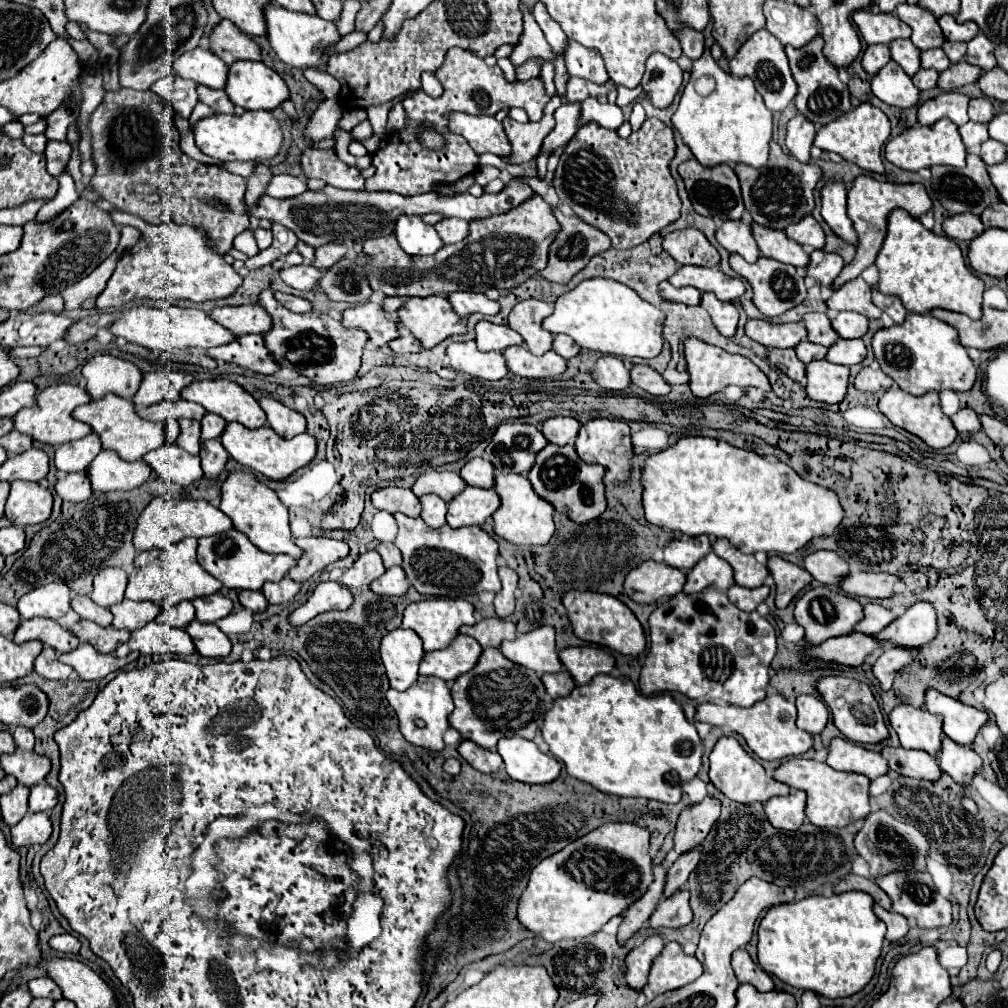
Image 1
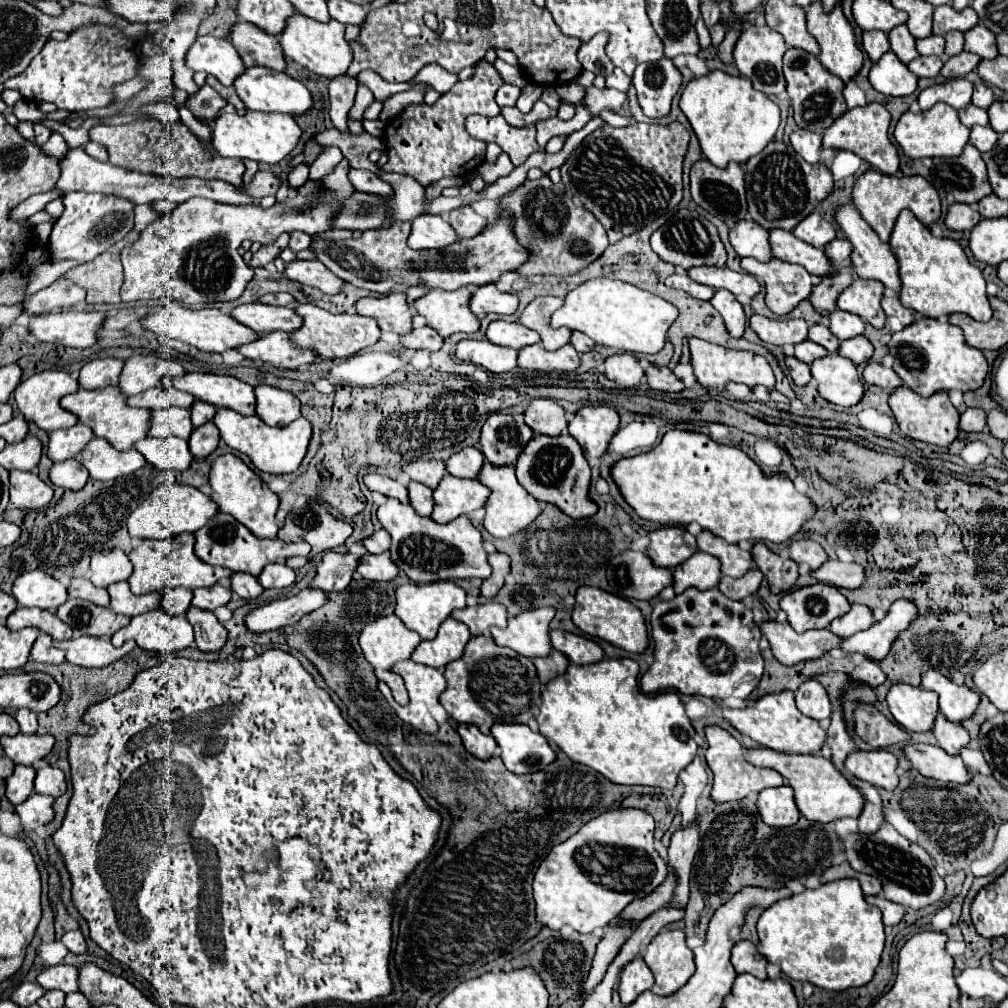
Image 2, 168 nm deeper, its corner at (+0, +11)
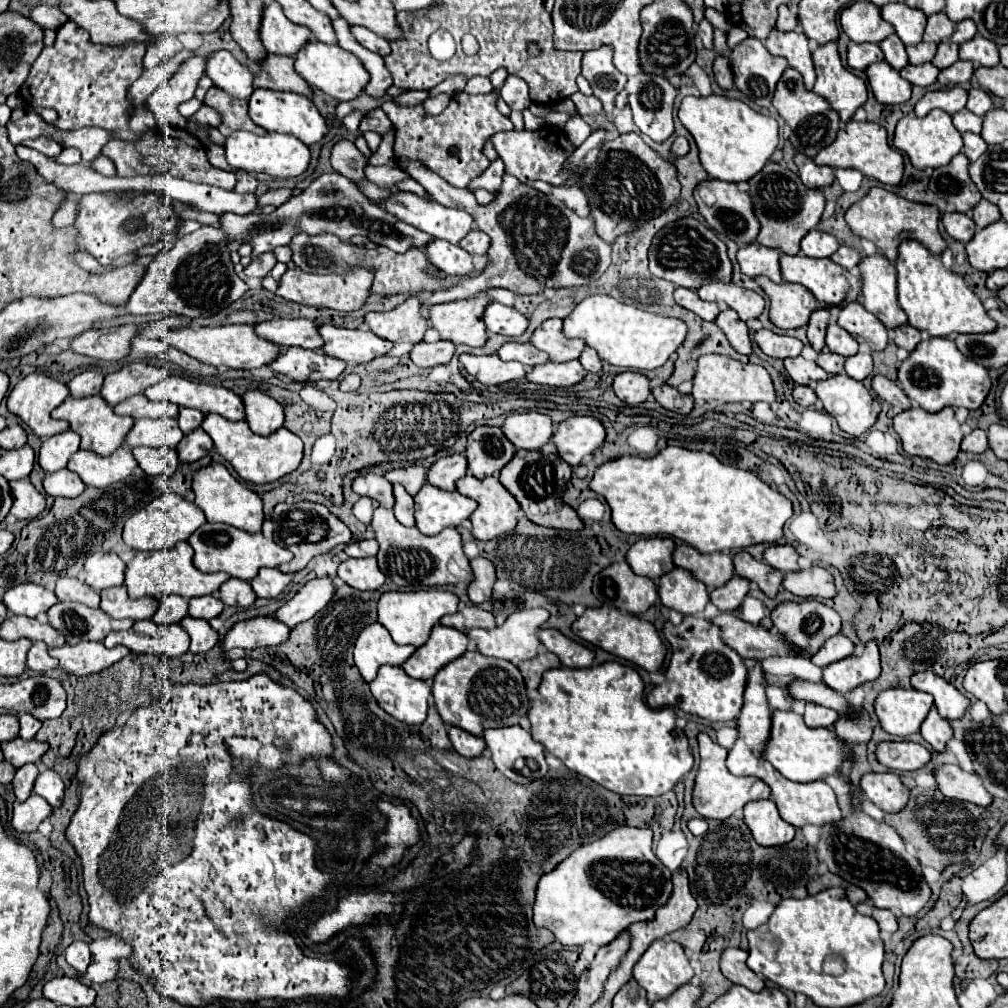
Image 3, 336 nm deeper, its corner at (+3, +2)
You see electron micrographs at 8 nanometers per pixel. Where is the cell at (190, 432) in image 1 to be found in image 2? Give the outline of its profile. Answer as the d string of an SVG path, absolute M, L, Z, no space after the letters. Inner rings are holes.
M167 407L161 411L151 411L151 423L149 423L149 437L163 437L163 433L171 433L173 437L189 439L193 425L191 425L191 413L189 409L181 407Z

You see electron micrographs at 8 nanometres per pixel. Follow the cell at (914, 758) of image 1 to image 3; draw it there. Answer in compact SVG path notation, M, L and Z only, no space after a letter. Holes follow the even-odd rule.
M940 766L934 770L934 778L938 790L952 800L964 800L978 806L988 806L992 802L992 794L982 786L982 778L978 774L970 774L960 770L958 766Z

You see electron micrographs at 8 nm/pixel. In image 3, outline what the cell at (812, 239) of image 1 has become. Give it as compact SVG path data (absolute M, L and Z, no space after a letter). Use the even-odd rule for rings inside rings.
M810 230L800 242L800 252L810 258L828 258L834 254L834 250L838 250L838 240L832 234L820 230Z

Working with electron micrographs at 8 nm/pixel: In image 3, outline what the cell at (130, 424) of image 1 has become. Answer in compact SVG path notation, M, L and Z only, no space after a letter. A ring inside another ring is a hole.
M70 396L52 412L52 416L58 418L58 420L70 422L70 430L80 434L80 438L82 438L80 448L82 450L92 450L100 456L110 456L110 454L114 454L114 450L124 446L126 444L126 434L134 426L134 418L114 414L112 406L102 396L90 396L90 398L72 398Z

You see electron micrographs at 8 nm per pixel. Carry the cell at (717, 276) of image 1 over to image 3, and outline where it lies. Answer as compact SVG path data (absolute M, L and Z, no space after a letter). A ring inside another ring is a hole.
M710 282L700 286L698 296L702 300L712 300L712 302L724 302L728 308L736 310L740 320L748 318L758 318L764 310L764 298L752 290L746 290L742 286L736 286L734 282L722 284L722 282Z

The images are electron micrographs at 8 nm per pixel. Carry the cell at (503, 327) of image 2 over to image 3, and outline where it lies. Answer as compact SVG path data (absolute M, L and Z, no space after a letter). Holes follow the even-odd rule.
M506 342L498 348L496 352L502 360L516 360L522 362L526 366L534 366L534 364L542 364L548 360L546 352L534 348L530 342Z

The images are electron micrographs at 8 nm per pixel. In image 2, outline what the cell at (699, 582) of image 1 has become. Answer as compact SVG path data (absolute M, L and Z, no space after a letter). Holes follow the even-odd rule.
M699 551L673 569L673 589L677 595L689 587L701 591L717 587L719 579L721 579L721 569L717 559L713 555L705 555Z

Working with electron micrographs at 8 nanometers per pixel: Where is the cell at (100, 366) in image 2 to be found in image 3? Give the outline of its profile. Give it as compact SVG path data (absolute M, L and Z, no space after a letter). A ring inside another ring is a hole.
M86 370L86 372L78 374L78 376L74 376L70 380L68 388L70 388L70 396L74 396L74 398L86 398L86 396L100 394L102 384L104 384L104 374L94 372L94 370Z

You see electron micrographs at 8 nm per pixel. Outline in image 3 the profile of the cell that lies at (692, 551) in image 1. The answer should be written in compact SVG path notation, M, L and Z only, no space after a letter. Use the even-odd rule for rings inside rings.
M642 538L630 546L626 554L626 562L638 576L646 576L654 582L662 578L662 574L674 570L674 540L672 538Z

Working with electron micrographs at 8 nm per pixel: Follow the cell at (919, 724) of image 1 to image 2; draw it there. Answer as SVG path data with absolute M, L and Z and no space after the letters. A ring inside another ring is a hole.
M897 683L889 689L887 707L895 723L905 731L931 731L939 713L937 693L905 683Z

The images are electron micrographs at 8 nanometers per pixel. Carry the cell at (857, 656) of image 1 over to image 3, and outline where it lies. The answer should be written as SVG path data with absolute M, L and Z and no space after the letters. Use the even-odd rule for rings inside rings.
M722 612L712 618L714 624L722 626L722 640L734 648L742 658L764 660L770 656L798 656L800 648L794 646L784 634L754 626L730 612Z

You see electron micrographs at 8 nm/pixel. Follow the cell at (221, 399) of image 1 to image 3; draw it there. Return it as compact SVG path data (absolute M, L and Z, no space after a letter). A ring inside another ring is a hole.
M166 376L162 382L150 386L144 394L150 400L172 402L180 408L196 408L204 414L220 414L230 422L246 418L244 402L232 390L210 384L196 384L180 376Z

